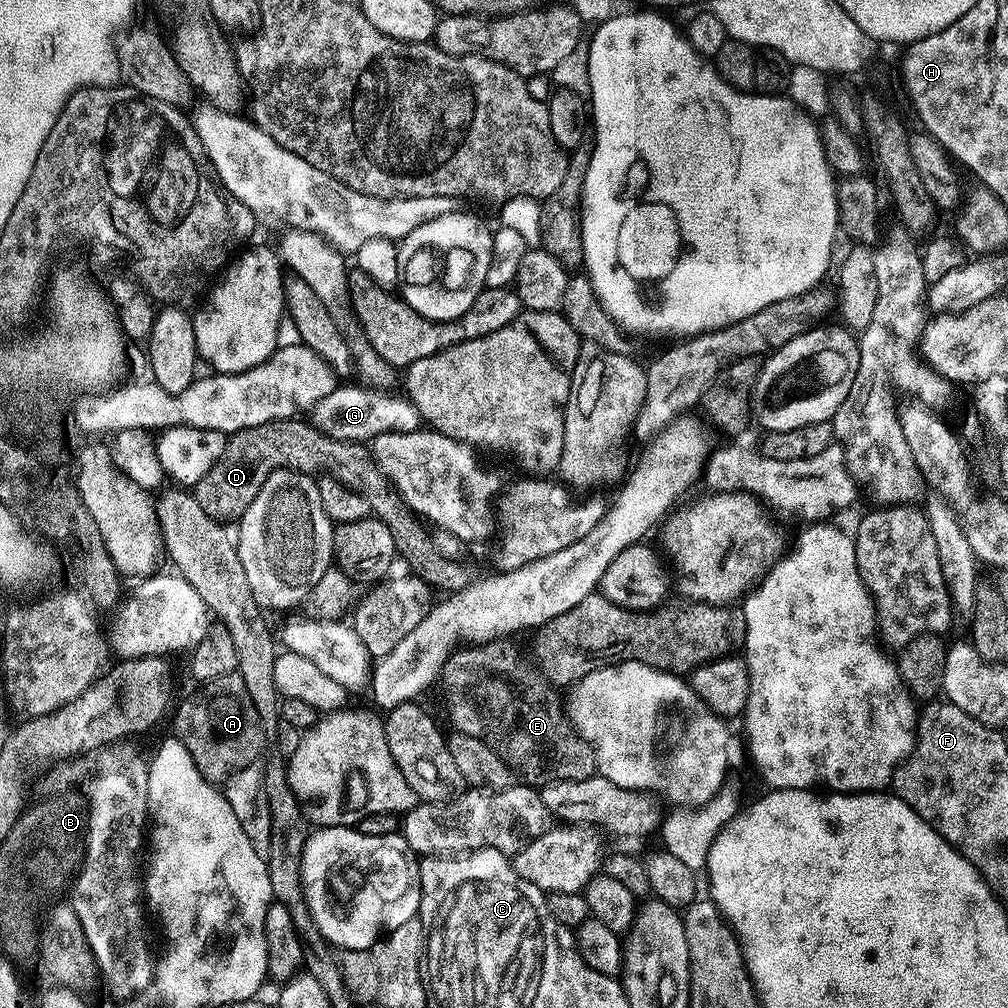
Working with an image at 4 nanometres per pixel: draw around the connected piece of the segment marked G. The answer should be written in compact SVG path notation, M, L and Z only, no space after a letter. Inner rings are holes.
M348 384L338 386L326 398L317 401L310 409L310 423L322 434L335 440L371 442L383 432L415 432L421 427L420 411L406 398L386 396L372 388L355 388Z

